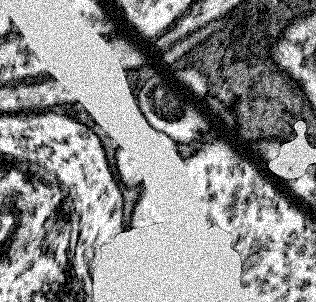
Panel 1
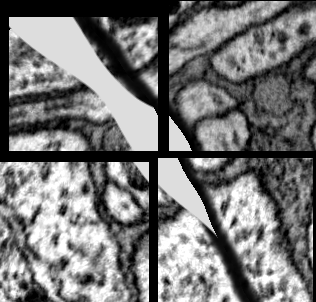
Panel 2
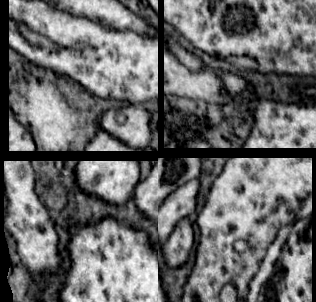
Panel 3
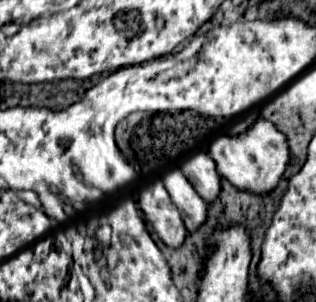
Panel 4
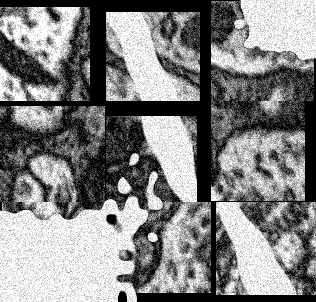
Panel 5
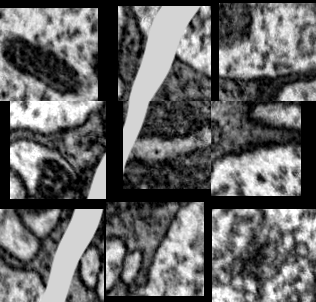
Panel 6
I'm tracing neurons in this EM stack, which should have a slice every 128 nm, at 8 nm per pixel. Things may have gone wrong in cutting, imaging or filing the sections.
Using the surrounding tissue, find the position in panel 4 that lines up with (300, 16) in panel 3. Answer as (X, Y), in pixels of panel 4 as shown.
(65, 18)

